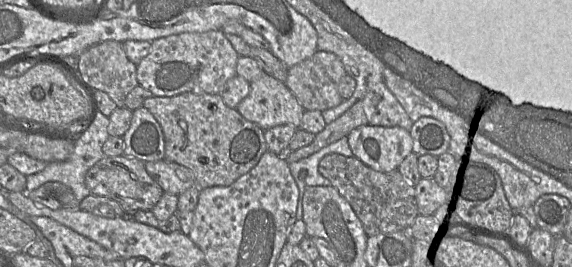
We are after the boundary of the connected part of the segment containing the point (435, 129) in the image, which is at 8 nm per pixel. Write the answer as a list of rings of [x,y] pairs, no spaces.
[[[423,116],[409,129],[412,152],[416,155],[440,156],[448,151],[449,135],[443,123],[433,117]]]

